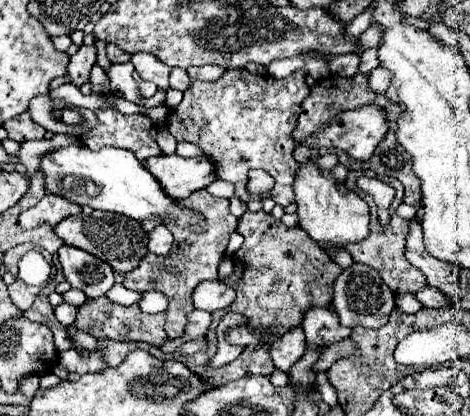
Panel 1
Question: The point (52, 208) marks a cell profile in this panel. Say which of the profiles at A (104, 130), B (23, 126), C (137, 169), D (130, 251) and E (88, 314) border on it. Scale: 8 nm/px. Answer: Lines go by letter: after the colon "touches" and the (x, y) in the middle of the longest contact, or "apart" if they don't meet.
A: apart
B: apart
C: touches (65, 198)
D: touches (64, 219)
E: apart

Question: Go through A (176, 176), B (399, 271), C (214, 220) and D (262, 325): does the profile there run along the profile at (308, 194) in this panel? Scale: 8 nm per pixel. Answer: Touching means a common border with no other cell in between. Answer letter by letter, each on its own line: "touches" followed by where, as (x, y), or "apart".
A: apart
B: touches (369, 213)
C: apart
D: touches (309, 235)

